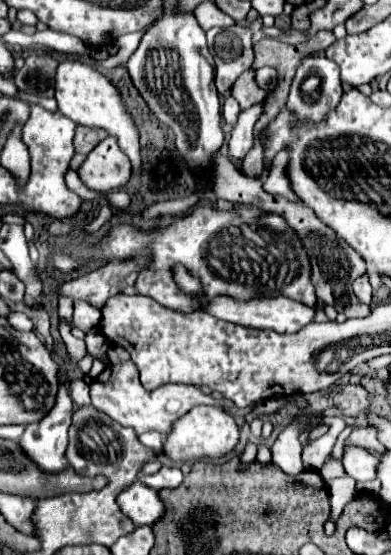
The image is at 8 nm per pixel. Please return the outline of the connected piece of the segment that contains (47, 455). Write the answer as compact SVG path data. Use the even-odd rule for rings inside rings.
M60 383L58 395L56 395L56 403L50 409L50 413L44 419L26 425L26 431L24 431L22 439L18 441L20 447L24 449L24 453L32 461L36 461L40 469L46 469L46 473L58 473L58 469L64 469L68 465L64 453L66 453L66 445L68 445L68 427L72 423L72 413L74 413L74 401L68 395L66 385Z

